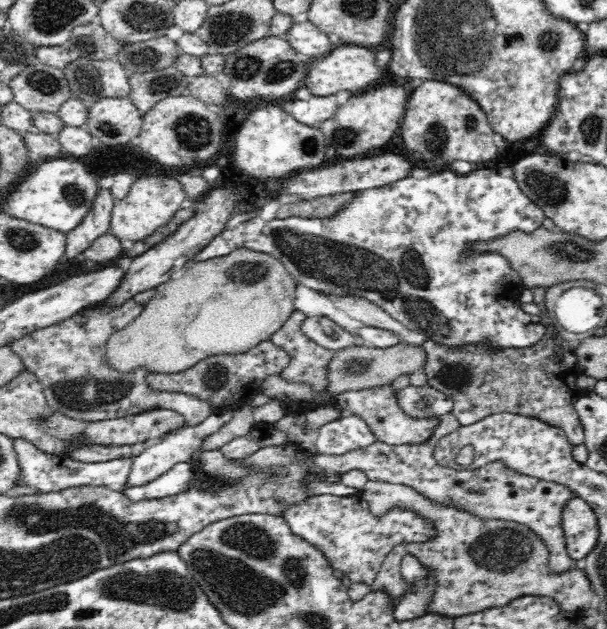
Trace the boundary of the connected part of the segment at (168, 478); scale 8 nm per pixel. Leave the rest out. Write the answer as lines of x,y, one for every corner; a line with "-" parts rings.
190,462
176,463
167,473
160,475
156,480
145,485
125,488
123,493
133,501
161,499
176,494
192,486
190,481
194,478
194,466

